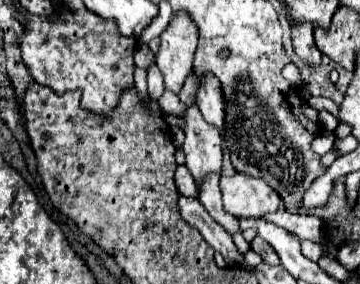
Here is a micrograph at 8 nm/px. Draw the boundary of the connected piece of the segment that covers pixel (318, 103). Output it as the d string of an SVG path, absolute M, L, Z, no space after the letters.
M311 96L311 98L309 99L309 105L312 108L317 109L318 111L322 111L322 110L329 111L337 118L339 122L341 122L341 120L339 120L339 114L338 114L339 106L337 106L331 99L322 96L318 96L318 97Z

